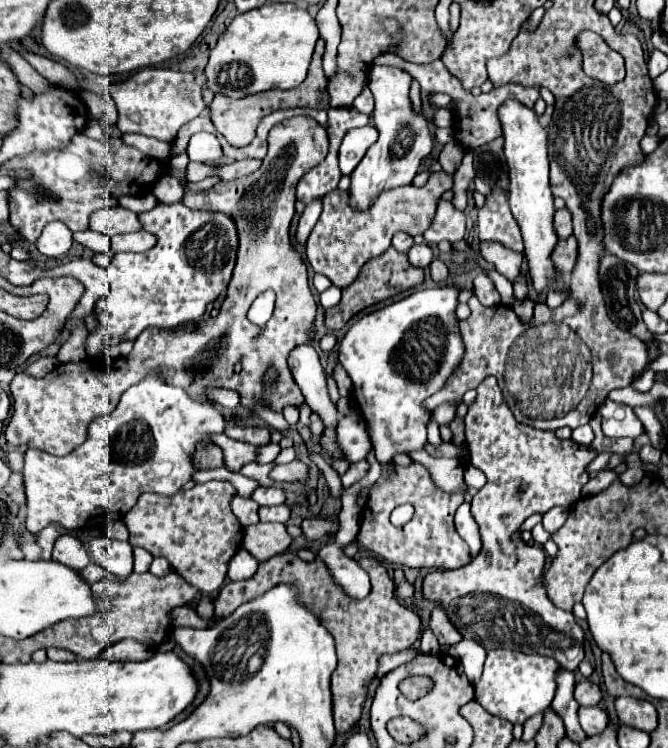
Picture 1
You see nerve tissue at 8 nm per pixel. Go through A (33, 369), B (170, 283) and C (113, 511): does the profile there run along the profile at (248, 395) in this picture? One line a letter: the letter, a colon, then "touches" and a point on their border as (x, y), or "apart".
A: touches (38, 377)
B: touches (236, 228)
C: touches (116, 407)

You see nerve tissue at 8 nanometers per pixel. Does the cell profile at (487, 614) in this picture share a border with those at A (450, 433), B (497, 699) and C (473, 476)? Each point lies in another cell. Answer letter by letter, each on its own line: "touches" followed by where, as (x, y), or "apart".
A: touches (464, 433)
B: touches (528, 652)
C: touches (481, 471)

